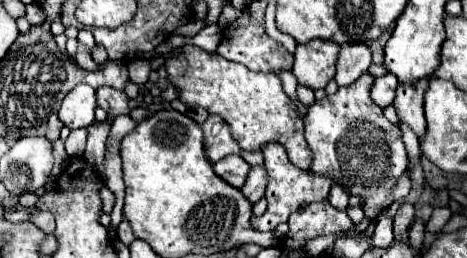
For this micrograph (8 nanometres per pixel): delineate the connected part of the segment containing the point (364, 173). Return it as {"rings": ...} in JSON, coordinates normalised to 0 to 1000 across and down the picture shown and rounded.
{"rings":[[[782,283],[760,322],[726,337],[717,368],[675,391],[653,446],[653,539],[670,585],[666,663],[704,686],[747,756],[769,764],[786,857],[807,849],[824,818],[824,787],[867,678],[876,632],[859,531],[863,516],[854,484],[829,469],[820,422],[794,391],[794,329],[799,298]]]}

